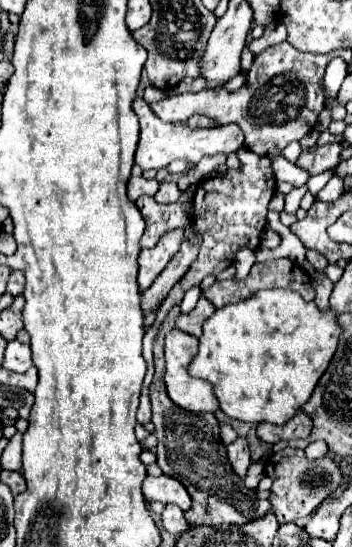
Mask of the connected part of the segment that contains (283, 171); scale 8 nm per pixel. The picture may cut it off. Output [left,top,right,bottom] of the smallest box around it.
[270,152,310,188]

